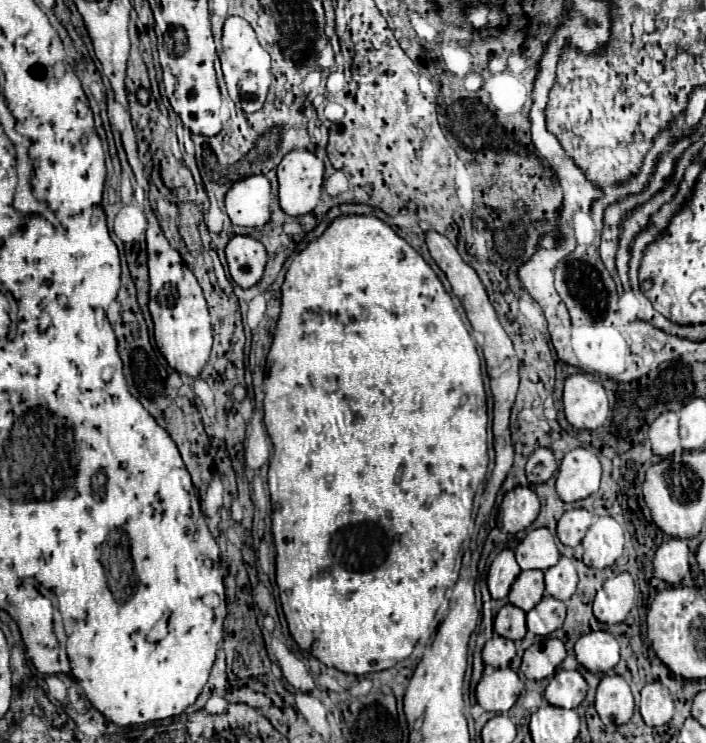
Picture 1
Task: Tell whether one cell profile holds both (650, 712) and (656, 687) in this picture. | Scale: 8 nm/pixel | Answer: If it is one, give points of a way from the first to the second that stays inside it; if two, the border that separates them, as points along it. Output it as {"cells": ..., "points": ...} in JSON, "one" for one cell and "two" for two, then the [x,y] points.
{"cells":"one","points":[[658,700]]}

